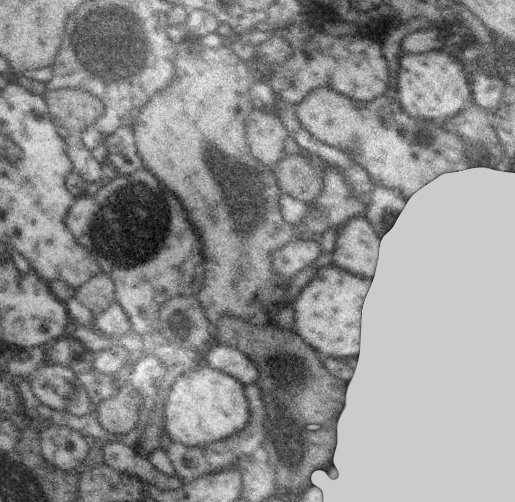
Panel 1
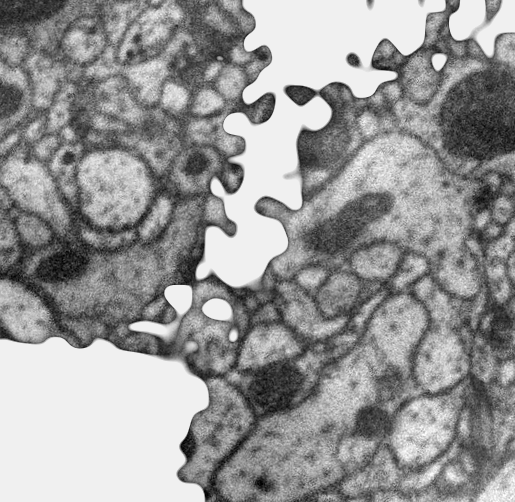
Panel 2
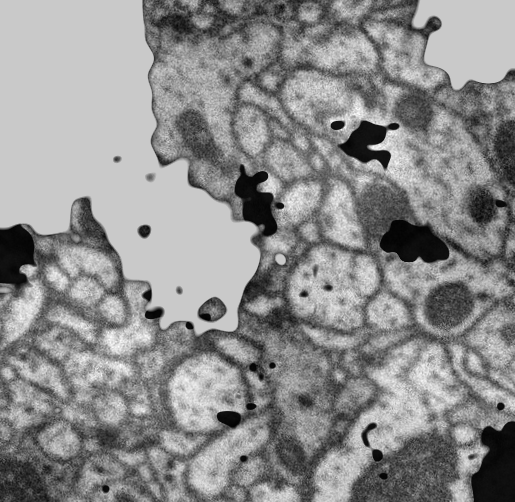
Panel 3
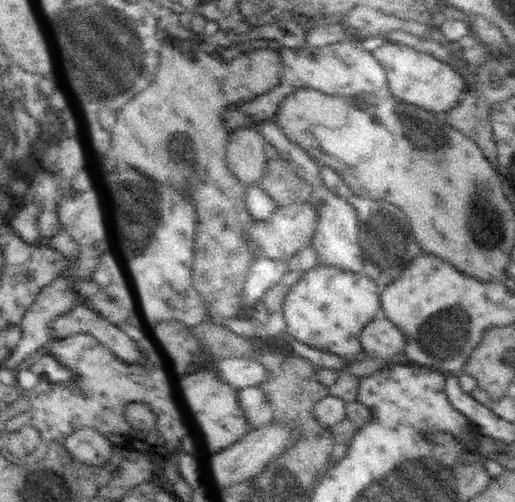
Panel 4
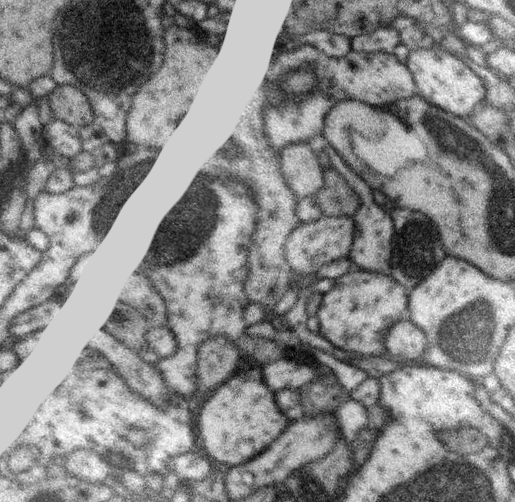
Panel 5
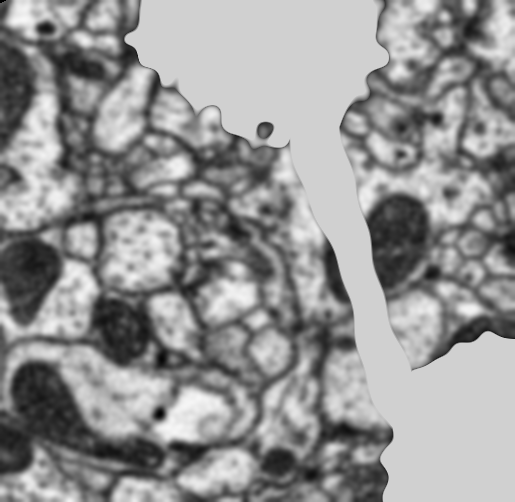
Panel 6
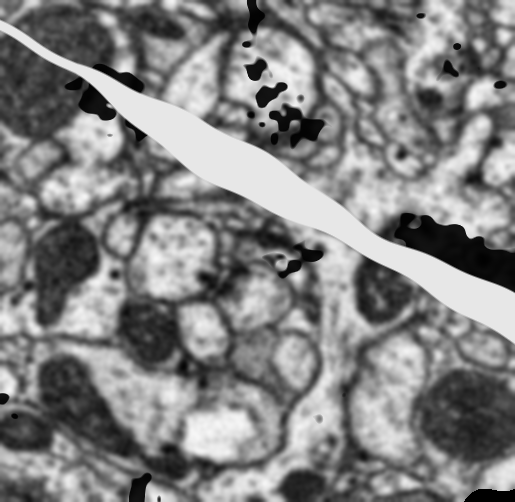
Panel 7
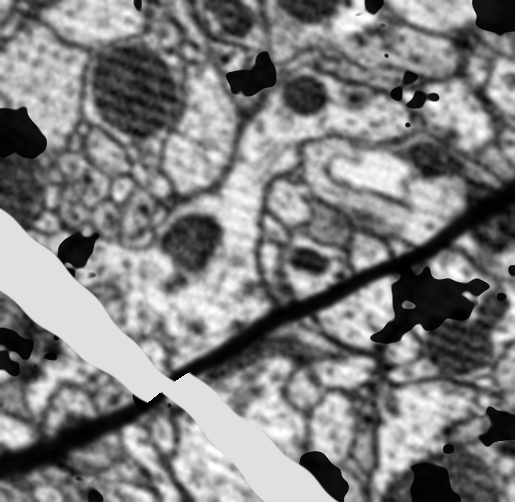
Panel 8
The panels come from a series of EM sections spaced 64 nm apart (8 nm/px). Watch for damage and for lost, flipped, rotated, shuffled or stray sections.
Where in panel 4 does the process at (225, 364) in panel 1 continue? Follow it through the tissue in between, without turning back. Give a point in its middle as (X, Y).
(242, 373)

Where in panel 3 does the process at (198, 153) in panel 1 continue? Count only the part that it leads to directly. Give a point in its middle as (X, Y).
(181, 109)

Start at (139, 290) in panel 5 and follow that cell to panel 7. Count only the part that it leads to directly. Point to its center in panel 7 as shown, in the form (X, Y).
(405, 164)

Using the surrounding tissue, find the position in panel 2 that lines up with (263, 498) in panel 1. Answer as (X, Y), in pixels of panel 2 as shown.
(21, 234)

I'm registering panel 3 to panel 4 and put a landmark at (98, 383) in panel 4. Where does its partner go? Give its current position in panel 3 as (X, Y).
(71, 376)

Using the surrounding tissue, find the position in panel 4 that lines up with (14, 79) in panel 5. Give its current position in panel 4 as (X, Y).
(39, 75)

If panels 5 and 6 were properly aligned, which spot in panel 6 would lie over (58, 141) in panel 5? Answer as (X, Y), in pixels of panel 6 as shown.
(502, 256)

